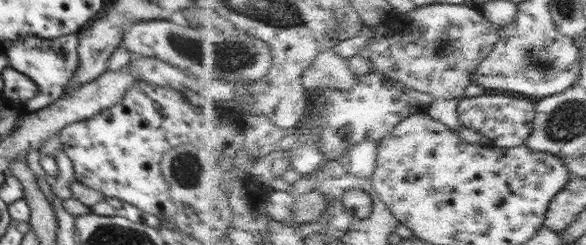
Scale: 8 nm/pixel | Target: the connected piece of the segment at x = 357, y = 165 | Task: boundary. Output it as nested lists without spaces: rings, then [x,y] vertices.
[[[368,138],[363,141],[363,144],[349,148],[349,151],[341,158],[341,161],[353,173],[363,178],[373,179],[378,168],[380,143],[381,141],[379,140]]]

